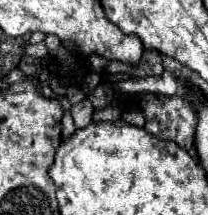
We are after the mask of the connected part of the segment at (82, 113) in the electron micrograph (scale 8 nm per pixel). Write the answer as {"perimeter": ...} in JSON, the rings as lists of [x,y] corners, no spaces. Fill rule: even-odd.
{"perimeter":[[[88,99],[82,101],[80,105],[72,107],[72,119],[74,119],[76,129],[84,129],[86,125],[92,123],[92,111],[94,111],[94,107],[92,107],[92,103]]]}

